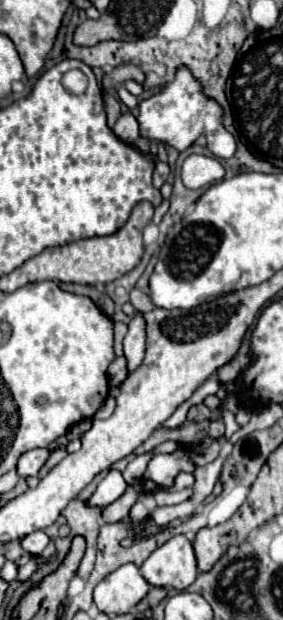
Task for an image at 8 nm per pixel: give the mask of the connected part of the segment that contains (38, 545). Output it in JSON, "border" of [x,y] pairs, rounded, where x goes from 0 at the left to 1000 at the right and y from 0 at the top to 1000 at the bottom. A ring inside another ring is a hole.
{"border":[[[152,855],[110,858],[110,861],[95,861],[88,868],[74,868],[81,887],[95,887],[95,890],[110,890],[110,894],[145,894],[166,877],[173,877],[173,865],[166,865]]]}

